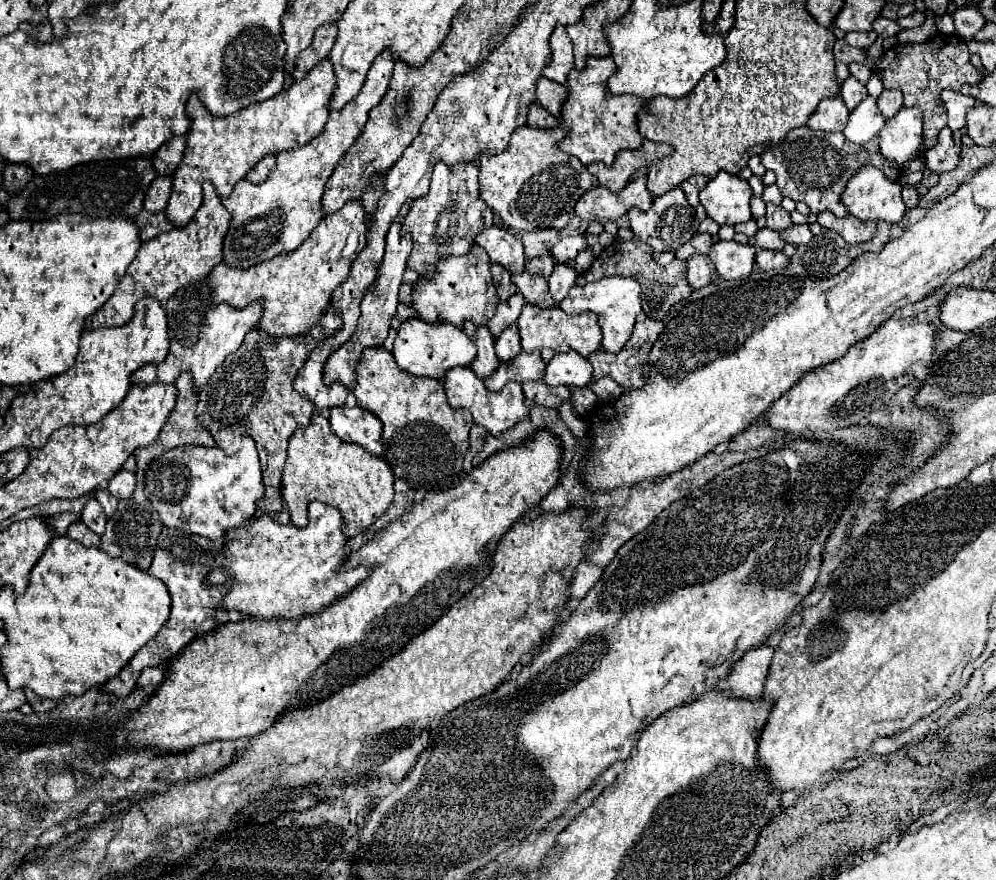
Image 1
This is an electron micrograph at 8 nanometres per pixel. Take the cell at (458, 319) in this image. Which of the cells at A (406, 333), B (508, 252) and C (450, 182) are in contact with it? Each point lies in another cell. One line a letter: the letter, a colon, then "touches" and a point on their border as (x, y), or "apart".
A: touches (439, 321)
B: touches (485, 251)
C: touches (444, 259)

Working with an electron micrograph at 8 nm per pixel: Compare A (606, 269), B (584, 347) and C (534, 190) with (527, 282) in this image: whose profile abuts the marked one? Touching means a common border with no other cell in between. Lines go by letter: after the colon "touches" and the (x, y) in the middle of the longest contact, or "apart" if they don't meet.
A: apart
B: touches (539, 307)
C: apart

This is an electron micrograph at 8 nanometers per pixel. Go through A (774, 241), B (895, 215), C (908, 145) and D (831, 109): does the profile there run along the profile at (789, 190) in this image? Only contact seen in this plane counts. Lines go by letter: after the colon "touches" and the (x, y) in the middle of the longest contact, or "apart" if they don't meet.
A: apart
B: touches (855, 174)
C: touches (885, 156)
D: touches (822, 130)

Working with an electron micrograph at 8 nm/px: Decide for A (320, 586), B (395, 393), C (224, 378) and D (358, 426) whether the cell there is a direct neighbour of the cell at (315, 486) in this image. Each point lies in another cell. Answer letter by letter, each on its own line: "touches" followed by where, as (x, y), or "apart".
A: touches (324, 504)
B: touches (388, 466)
C: touches (283, 468)
D: touches (350, 442)

